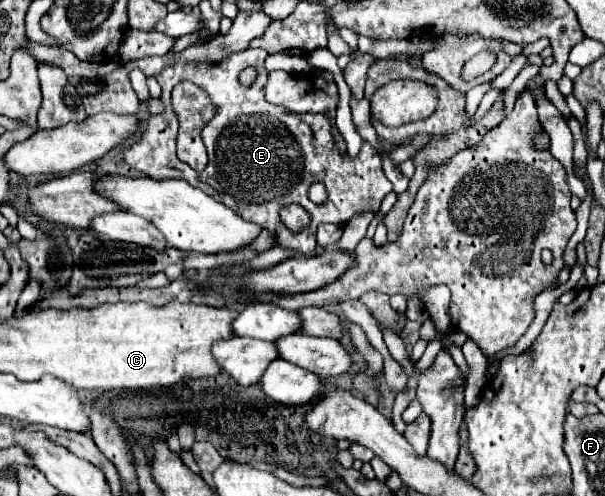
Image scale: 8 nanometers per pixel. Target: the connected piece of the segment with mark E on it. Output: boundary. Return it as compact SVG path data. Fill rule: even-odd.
M247 49L231 55L221 65L189 65L177 61L175 65L167 67L161 75L157 75L157 81L163 89L161 101L165 103L165 113L149 119L141 141L125 151L125 161L151 179L185 179L189 185L205 191L219 203L237 207L237 215L269 229L275 235L277 245L297 253L313 253L315 229L321 221L345 225L361 213L377 215L383 197L391 193L393 187L383 175L379 153L371 143L363 141L359 155L351 159L337 147L331 135L331 119L327 115L297 115L285 107L271 105L265 99L265 83L269 73L263 63L267 55L269 53L265 49ZM245 67L257 67L259 71L255 85L249 89L239 85L239 73ZM181 81L197 83L219 107L219 113L205 125L201 133L209 153L209 163L203 173L193 171L175 155L179 119L171 105L171 91ZM313 181L321 181L329 189L327 205L315 205L307 199L307 189ZM291 203L311 211L311 223L299 233L289 231L279 219L279 211Z

